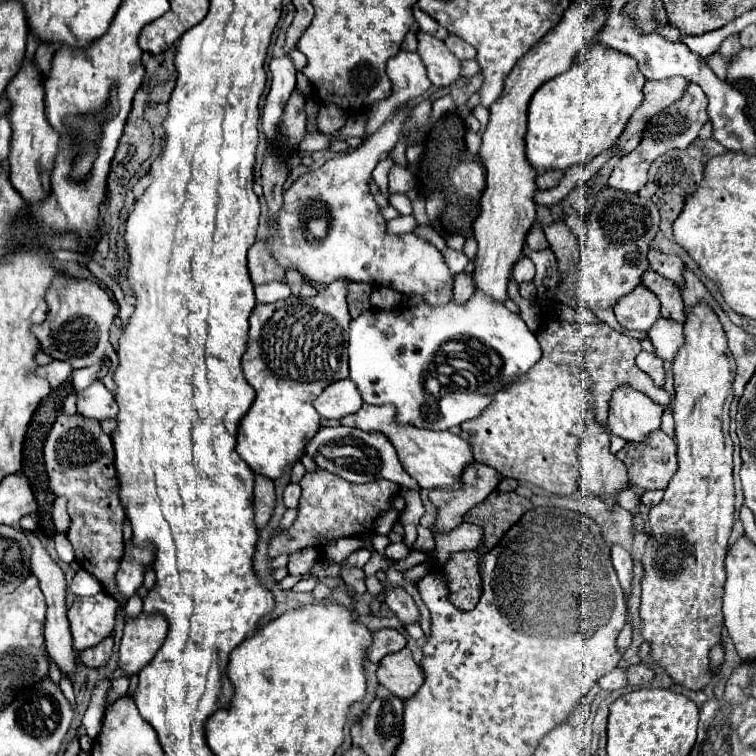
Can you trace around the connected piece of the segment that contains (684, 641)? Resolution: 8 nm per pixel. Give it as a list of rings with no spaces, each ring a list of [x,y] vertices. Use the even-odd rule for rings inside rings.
[[[699,303],[695,309],[689,311],[687,321],[685,321],[685,345],[679,349],[677,357],[673,359],[673,375],[675,375],[675,399],[673,399],[673,417],[675,417],[675,441],[677,441],[677,459],[679,459],[679,469],[677,473],[671,477],[669,487],[665,489],[665,497],[663,501],[653,507],[649,511],[649,523],[651,523],[651,535],[649,541],[645,545],[645,553],[643,553],[643,579],[641,579],[641,635],[643,639],[651,645],[651,659],[655,663],[659,663],[663,667],[663,671],[679,685],[691,689],[691,691],[701,691],[705,689],[713,675],[711,675],[711,649],[721,643],[721,629],[723,629],[723,613],[721,613],[721,603],[723,603],[723,591],[725,591],[725,557],[727,557],[727,541],[733,529],[733,521],[735,521],[735,487],[733,487],[733,441],[729,437],[729,405],[733,401],[733,391],[731,391],[731,383],[735,379],[735,361],[733,355],[729,353],[727,347],[727,339],[725,339],[725,331],[719,323],[719,319],[715,317],[715,313],[711,311],[711,307],[705,307],[703,303]]]

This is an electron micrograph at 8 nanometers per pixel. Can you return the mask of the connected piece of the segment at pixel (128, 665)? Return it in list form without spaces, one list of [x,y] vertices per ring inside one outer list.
[[[141,613],[137,619],[127,621],[119,649],[119,669],[129,677],[137,675],[153,659],[159,643],[163,643],[163,635],[167,635],[167,623],[159,615],[147,619]]]

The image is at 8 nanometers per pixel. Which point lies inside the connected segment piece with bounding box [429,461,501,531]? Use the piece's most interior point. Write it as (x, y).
(479, 480)

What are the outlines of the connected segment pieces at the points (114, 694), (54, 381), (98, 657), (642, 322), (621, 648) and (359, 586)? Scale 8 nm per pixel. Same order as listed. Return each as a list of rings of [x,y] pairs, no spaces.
[[[113,679],[111,683],[113,683],[113,691],[111,691],[111,695],[109,695],[109,701],[119,699],[119,697],[125,695],[127,689],[129,689],[129,679]]]
[[[53,361],[47,367],[41,367],[39,375],[47,377],[47,381],[51,383],[51,387],[57,389],[61,383],[65,383],[69,379],[71,371],[73,371],[71,363],[67,363],[67,361]]]
[[[111,633],[109,637],[105,637],[99,645],[81,651],[79,657],[81,657],[83,663],[89,665],[89,667],[101,667],[101,665],[105,665],[107,659],[111,657],[111,649],[113,649],[113,633]]]
[[[639,285],[631,295],[623,297],[619,305],[615,305],[615,317],[621,323],[623,329],[637,329],[637,331],[649,331],[655,321],[661,317],[659,313],[659,299],[655,299],[653,291]]]
[[[627,621],[627,625],[623,627],[623,631],[621,631],[619,637],[617,637],[617,651],[619,651],[619,653],[625,653],[625,649],[629,647],[629,643],[631,643],[631,625],[629,625],[629,621]]]
[[[344,565],[341,571],[343,571],[343,573],[341,573],[341,579],[343,579],[349,587],[353,587],[353,591],[355,591],[357,595],[363,595],[363,593],[367,591],[367,587],[365,587],[365,573],[363,573],[362,569]]]

